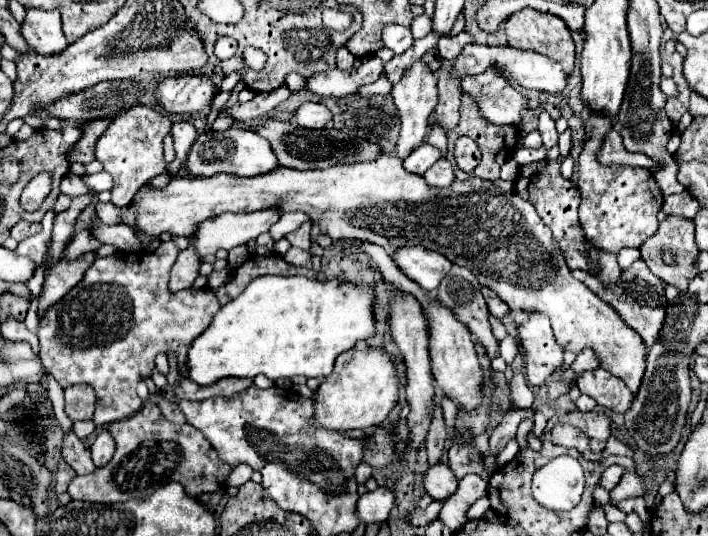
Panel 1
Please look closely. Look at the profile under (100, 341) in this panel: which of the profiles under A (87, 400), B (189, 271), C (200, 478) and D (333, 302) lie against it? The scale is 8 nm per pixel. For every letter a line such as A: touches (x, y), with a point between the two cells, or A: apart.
A: touches (93, 391)
B: touches (169, 276)
C: touches (126, 417)
D: touches (196, 339)

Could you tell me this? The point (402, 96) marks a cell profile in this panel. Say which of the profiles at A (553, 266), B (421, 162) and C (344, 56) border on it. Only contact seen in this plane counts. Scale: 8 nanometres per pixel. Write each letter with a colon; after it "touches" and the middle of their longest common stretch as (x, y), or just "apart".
A: touches (398, 155)
B: touches (413, 148)
C: apart

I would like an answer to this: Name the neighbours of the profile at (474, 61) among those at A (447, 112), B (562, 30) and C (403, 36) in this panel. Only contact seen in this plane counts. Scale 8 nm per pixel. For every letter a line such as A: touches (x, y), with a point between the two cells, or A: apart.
A: touches (454, 77)
B: touches (542, 54)
C: apart

